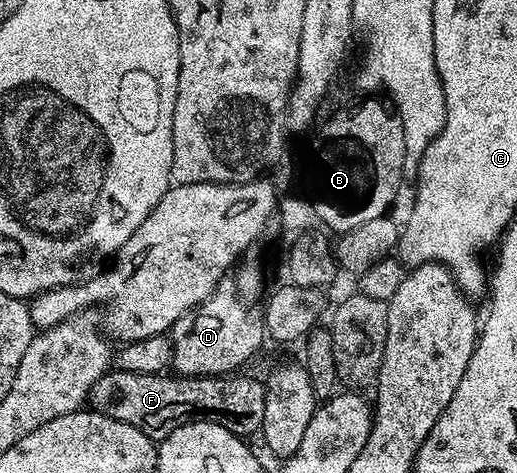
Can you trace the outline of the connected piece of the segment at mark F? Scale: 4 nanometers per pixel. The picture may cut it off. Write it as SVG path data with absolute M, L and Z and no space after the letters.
M112 369L93 385L89 407L105 417L113 417L113 421L125 421L125 425L141 429L141 433L156 441L169 437L169 433L181 425L201 421L210 421L213 425L221 425L221 429L229 429L229 433L248 437L263 426L265 386L260 380L258 383L255 379L235 378L239 377L142 375Z

